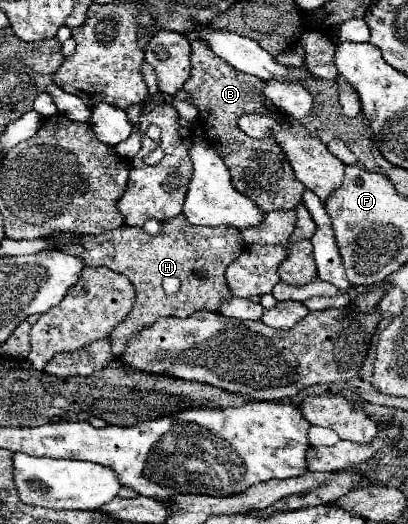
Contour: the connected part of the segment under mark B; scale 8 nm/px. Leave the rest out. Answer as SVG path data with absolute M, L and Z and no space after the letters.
M192 41L190 47L192 47L192 55L190 55L192 71L182 89L190 97L188 103L192 103L200 113L200 123L204 127L208 143L214 145L216 153L220 153L224 163L228 165L232 175L232 185L242 195L248 195L266 213L276 209L294 209L302 201L302 193L306 187L294 177L290 163L288 159L284 159L284 153L280 151L280 147L276 147L272 139L264 139L264 141L248 139L248 135L244 135L236 127L236 119L244 113L264 113L264 115L278 113L278 109L274 111L272 103L264 99L264 93L262 93L264 83L220 61L200 41Z

